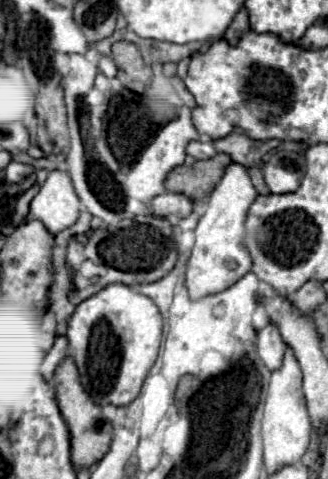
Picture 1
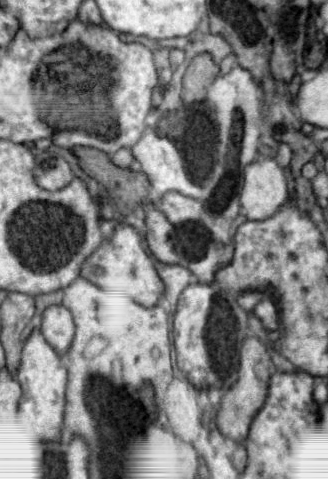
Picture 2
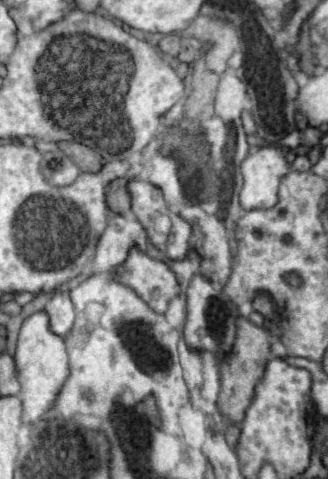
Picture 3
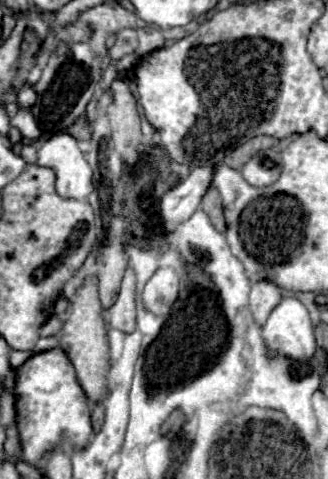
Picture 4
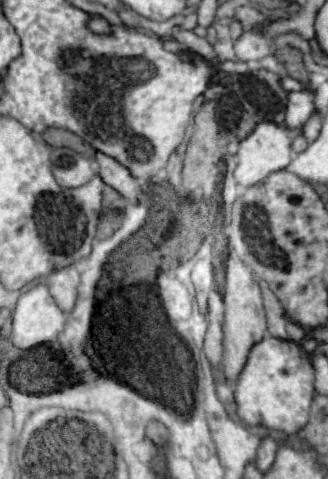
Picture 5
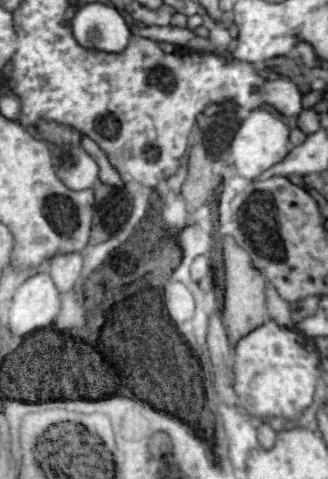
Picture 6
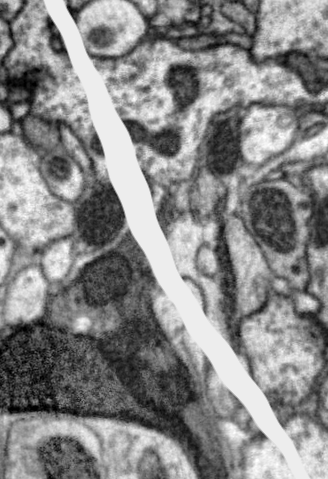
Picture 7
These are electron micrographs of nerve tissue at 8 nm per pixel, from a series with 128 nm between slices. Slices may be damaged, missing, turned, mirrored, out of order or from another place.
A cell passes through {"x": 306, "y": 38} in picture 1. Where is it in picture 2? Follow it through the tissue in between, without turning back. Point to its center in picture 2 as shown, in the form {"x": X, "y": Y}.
{"x": 0, "y": 28}

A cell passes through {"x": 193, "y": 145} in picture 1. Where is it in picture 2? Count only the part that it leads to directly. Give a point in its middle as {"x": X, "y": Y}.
{"x": 123, "y": 159}

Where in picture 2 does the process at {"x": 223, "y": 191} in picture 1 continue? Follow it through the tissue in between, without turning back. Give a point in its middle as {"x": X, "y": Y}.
{"x": 121, "y": 266}

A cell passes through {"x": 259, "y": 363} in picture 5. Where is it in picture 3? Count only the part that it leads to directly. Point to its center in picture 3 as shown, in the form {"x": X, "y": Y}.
{"x": 278, "y": 428}

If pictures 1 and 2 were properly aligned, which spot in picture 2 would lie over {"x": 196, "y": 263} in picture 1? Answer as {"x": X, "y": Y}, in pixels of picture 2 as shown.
{"x": 131, "y": 263}

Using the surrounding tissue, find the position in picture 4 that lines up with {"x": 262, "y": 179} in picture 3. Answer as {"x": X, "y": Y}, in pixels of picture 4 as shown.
{"x": 65, "y": 179}

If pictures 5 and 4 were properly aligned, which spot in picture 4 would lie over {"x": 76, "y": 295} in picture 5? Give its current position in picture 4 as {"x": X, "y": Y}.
{"x": 251, "y": 295}

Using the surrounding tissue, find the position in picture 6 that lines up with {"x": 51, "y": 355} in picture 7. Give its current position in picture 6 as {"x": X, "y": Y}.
{"x": 61, "y": 350}

